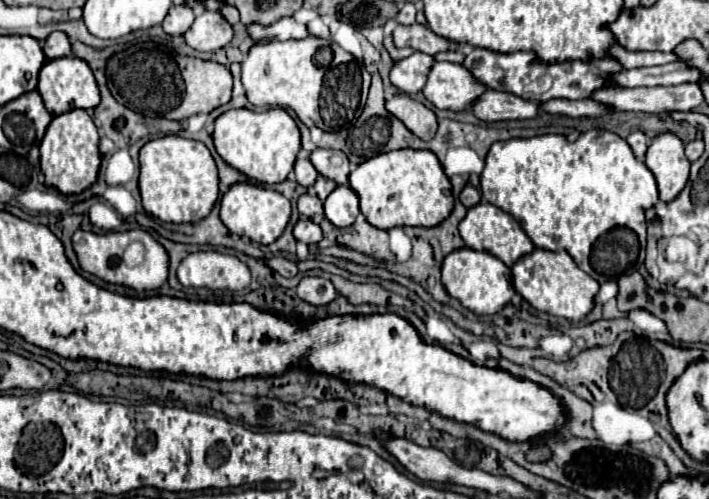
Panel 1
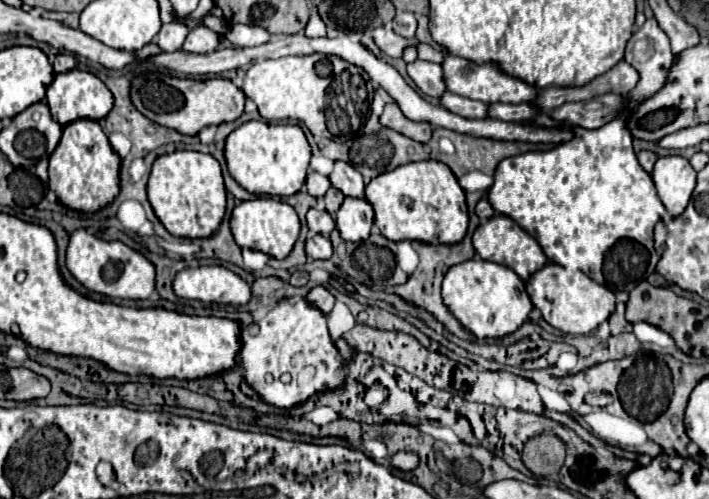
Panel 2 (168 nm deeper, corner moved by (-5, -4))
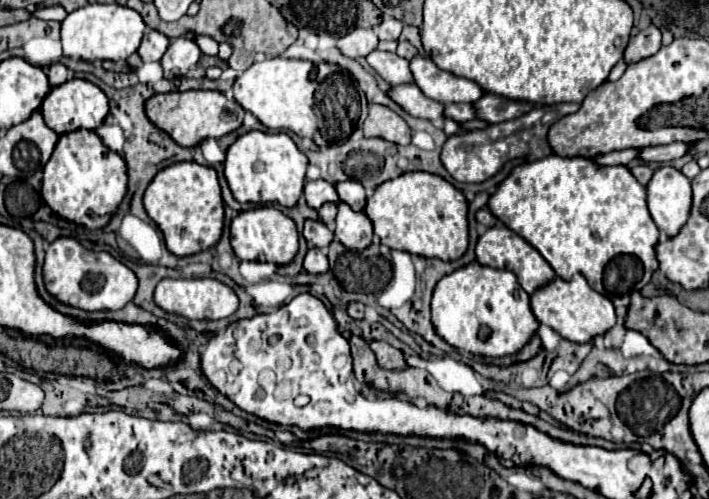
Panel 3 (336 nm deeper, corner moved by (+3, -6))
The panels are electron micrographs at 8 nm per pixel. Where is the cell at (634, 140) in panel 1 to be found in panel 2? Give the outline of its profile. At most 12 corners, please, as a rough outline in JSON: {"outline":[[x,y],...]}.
{"outline":[[641,151],[637,155],[641,167],[647,173],[653,171],[657,155],[653,151]]}

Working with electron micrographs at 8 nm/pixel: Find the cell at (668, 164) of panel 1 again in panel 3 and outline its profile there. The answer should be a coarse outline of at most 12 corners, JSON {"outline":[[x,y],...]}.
{"outline":[[659,167],[647,185],[653,221],[669,237],[685,225],[691,181]]}

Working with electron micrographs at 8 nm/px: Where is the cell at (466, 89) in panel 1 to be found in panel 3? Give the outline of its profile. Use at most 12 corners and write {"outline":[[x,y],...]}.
{"outline":[[375,49],[367,63],[391,85],[415,83],[409,61]]}

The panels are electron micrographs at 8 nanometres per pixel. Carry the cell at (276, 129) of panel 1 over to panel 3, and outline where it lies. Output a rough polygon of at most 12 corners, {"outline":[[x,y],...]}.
{"outline":[[287,133],[229,145],[225,179],[239,203],[293,207],[307,157]]}

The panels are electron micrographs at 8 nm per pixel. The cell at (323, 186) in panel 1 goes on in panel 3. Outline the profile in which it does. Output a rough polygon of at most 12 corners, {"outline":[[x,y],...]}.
{"outline":[[325,203],[317,209],[321,219],[329,229],[335,225],[337,205]]}

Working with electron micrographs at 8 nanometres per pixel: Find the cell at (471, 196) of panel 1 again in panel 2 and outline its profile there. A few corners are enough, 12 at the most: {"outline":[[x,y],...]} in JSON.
{"outline":[[487,199],[477,203],[475,213],[485,223],[495,215]]}

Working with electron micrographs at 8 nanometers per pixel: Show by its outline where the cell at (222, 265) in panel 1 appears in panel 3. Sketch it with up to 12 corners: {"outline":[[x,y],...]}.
{"outline":[[163,279],[155,303],[189,319],[223,319],[239,307],[217,279]]}

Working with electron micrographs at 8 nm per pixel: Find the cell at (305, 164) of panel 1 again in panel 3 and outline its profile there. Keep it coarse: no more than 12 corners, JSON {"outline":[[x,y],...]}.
{"outline":[[323,179],[305,183],[307,205],[319,209],[339,201],[335,187]]}

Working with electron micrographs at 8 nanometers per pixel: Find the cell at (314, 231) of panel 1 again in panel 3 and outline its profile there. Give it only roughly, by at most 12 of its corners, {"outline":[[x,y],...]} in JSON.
{"outline":[[311,247],[303,267],[309,273],[329,269],[327,255],[319,247]]}

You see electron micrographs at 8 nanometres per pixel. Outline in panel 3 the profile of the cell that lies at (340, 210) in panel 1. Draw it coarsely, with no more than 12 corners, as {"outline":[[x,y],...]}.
{"outline":[[339,201],[335,239],[351,251],[365,249],[373,227],[363,211]]}

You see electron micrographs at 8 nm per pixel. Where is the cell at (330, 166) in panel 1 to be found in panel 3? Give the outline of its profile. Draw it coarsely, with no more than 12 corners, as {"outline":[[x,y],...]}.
{"outline":[[347,179],[335,183],[339,199],[351,209],[363,211],[365,189]]}

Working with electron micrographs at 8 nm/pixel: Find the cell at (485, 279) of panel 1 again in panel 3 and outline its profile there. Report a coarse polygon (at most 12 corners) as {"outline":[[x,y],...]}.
{"outline":[[477,261],[435,285],[435,331],[481,357],[539,325],[515,275]]}

